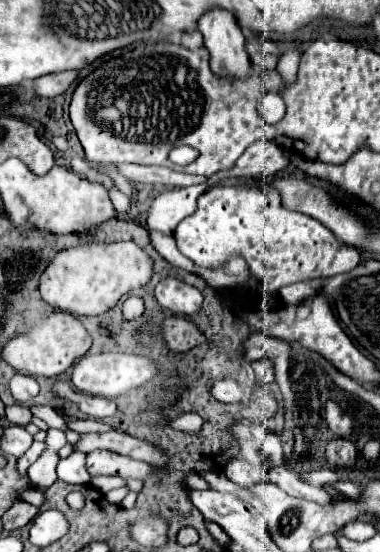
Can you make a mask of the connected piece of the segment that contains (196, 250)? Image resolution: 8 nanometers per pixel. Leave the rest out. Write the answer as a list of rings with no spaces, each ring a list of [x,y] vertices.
[[[218,184],[208,188],[199,196],[196,212],[176,227],[174,238],[178,250],[196,266],[218,268],[230,258],[242,256],[250,272],[272,292],[294,282],[344,274],[360,264],[356,248],[338,242],[318,220],[286,210],[278,192],[262,190],[258,184]]]

